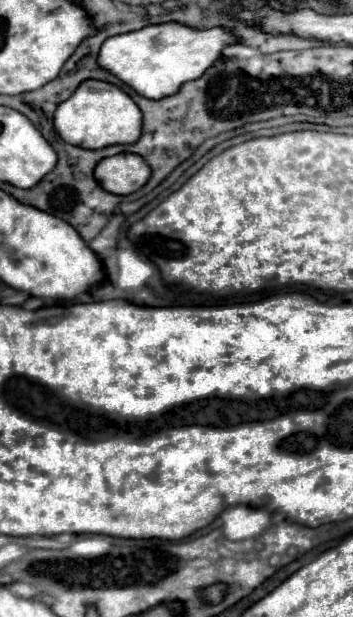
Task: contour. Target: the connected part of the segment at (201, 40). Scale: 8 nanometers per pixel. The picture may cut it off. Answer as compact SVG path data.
M180 23L148 25L138 31L108 37L98 51L98 65L130 85L136 93L148 99L162 99L174 95L186 81L198 79L214 61L220 59L222 49L234 43L226 29L190 29Z

